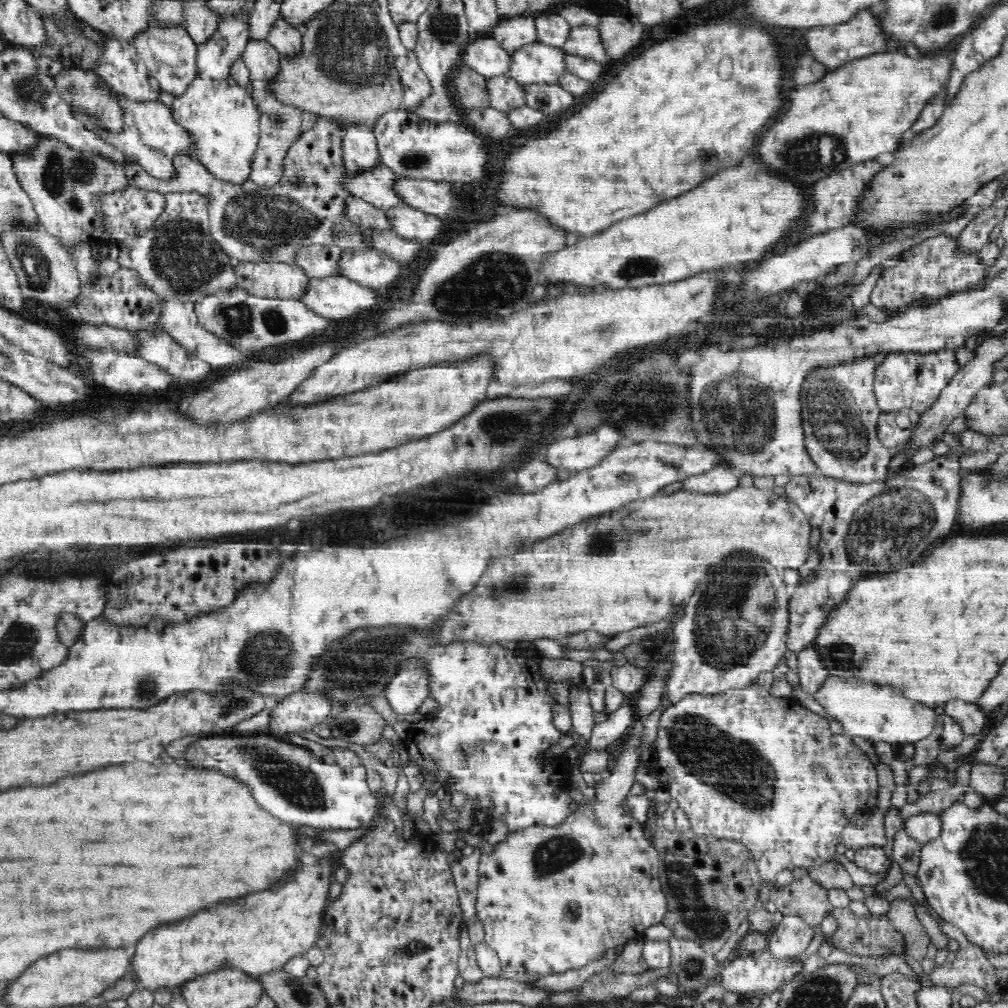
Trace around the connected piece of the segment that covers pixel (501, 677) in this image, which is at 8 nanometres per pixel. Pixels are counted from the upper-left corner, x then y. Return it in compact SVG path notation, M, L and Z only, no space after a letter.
M459 641L449 646L432 647L421 658L421 664L425 668L425 680L427 680L427 696L436 700L438 712L424 716L420 722L417 721L414 726L410 726L408 734L406 734L406 738L402 742L406 745L410 764L424 772L446 772L444 774L446 776L445 792L448 792L450 795L454 794L454 792L460 792L470 804L474 804L472 820L480 826L482 833L486 832L489 824L496 822L496 820L502 820L509 833L533 826L552 828L562 824L564 820L568 819L568 816L572 815L572 812L576 812L580 808L581 803L576 802L568 793L568 786L572 784L572 781L570 781L571 770L568 769L570 760L564 755L548 756L550 748L562 740L564 733L556 727L555 718L553 718L555 712L552 710L559 703L552 696L552 692L550 692L552 688L550 686L556 686L556 684L542 676L540 670L543 666L540 664L540 660L540 652L536 652L532 644L528 650L523 650L522 648L512 650L506 644L482 644L475 641Z

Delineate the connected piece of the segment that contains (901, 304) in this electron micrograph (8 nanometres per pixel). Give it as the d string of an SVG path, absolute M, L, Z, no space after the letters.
M934 236L934 238L926 238L918 244L914 244L912 248L900 252L895 256L898 264L892 267L886 267L880 270L880 278L876 280L876 285L869 296L869 303L873 304L878 310L884 312L898 312L898 310L906 309L910 304L918 302L918 300L940 300L946 296L954 295L962 291L971 291L988 276L988 268L984 264L984 260L980 258L980 251L964 251L961 241L956 236Z

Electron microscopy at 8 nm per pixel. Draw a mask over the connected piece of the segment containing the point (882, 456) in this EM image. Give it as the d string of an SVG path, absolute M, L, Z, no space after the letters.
M870 357L848 362L847 365L820 368L810 374L811 378L802 390L804 441L823 476L859 485L880 482L887 478L893 453L877 437L877 418L881 410L874 392L876 367L873 357Z

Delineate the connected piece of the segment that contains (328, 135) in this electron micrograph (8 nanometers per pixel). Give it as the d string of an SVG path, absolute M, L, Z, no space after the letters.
M323 117L319 118L319 124L316 126L314 131L308 132L306 135L303 135L300 142L295 143L290 150L290 155L287 158L284 168L283 168L283 178L278 181L276 184L271 184L269 187L266 185L258 185L249 179L241 182L240 184L232 183L232 181L221 180L211 174L199 161L194 159L190 159L188 156L178 156L177 160L174 162L174 174L170 176L168 180L160 180L155 178L154 176L150 176L146 171L144 171L139 165L136 165L136 162L131 160L131 164L124 169L125 176L130 181L132 187L140 188L146 191L158 192L158 193L184 193L184 192L197 192L197 194L201 194L201 196L210 197L210 202L208 202L207 215L209 218L209 227L212 237L218 244L222 246L222 249L228 253L234 260L238 262L252 262L252 263L260 263L260 262L270 262L270 263L294 263L296 260L296 256L298 256L298 252L302 251L303 248L318 246L318 245L336 245L344 251L370 251L373 250L375 246L373 244L373 238L371 236L365 236L364 228L358 226L350 217L348 217L348 213L346 213L346 204L348 200L351 200L354 196L350 193L350 189L346 189L344 187L344 182L347 181L347 171L345 168L343 154L342 154L342 132L338 129L338 126L334 125L332 121L328 121L328 119L324 119Z

